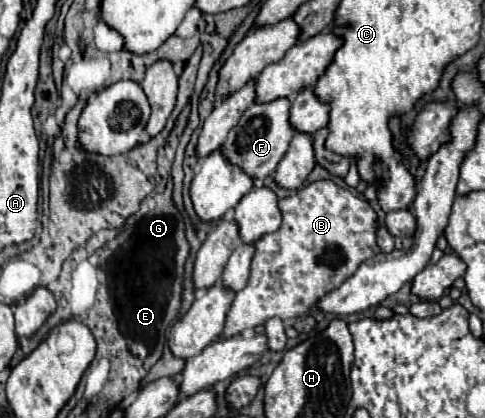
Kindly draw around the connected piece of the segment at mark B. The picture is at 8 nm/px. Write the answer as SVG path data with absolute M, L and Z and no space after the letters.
M317 180L307 184L297 194L279 200L279 208L283 212L283 224L279 230L263 234L255 242L257 254L253 258L249 282L235 294L221 338L241 334L245 328L255 328L275 316L281 320L307 316L319 298L339 288L349 276L353 276L361 262L381 252L377 246L377 212L369 206L367 200L361 200L361 196L357 196L353 190L343 188L333 180Z

